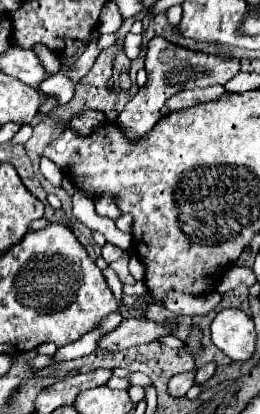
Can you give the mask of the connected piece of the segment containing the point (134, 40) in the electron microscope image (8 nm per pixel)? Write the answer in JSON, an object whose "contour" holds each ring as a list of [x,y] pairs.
{"contour":[[[127,33],[127,37],[125,37],[125,45],[123,45],[123,51],[127,53],[129,59],[137,59],[139,53],[141,53],[141,35]]]}

